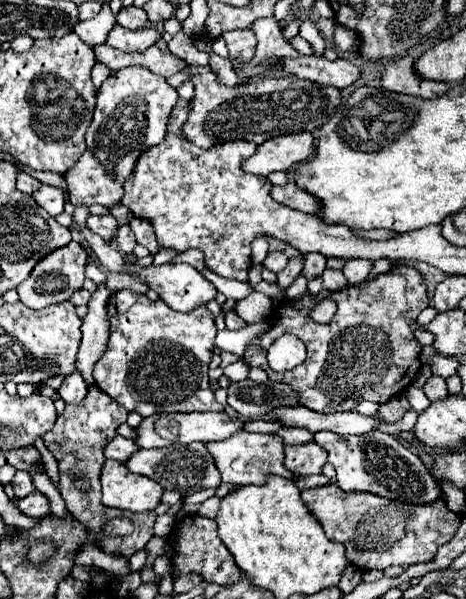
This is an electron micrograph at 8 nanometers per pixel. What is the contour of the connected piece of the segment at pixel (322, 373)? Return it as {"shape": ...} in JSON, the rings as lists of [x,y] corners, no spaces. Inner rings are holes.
{"shape":[[[395,265],[389,273],[377,275],[375,281],[347,285],[335,293],[321,291],[315,298],[307,291],[297,301],[281,303],[275,311],[271,331],[245,351],[245,359],[251,367],[265,369],[271,379],[287,383],[299,393],[299,403],[317,413],[353,411],[361,399],[385,403],[405,391],[421,367],[421,345],[413,337],[409,323],[425,307],[429,303],[421,273],[405,265]],[[327,297],[337,303],[337,313],[329,323],[319,325],[309,319],[309,311],[316,298]],[[283,333],[293,333],[307,345],[307,359],[291,371],[275,373],[267,367],[267,347]]]}

